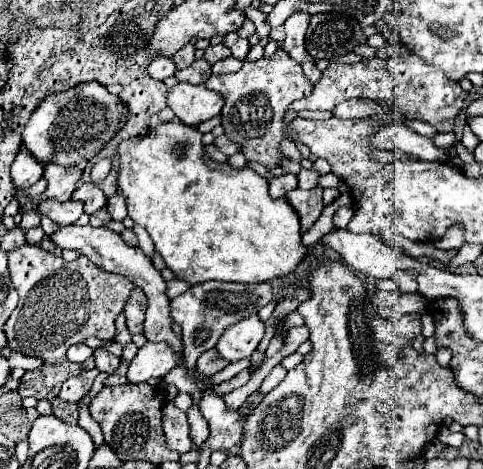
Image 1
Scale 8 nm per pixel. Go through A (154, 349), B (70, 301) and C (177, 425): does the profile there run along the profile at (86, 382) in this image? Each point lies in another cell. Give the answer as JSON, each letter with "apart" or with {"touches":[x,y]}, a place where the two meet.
{"A":"apart","B":"apart","C":"apart"}

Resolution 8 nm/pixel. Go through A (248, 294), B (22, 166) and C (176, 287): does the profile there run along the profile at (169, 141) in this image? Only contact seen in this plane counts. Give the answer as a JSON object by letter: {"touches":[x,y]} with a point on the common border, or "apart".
{"A":{"touches":[229,281]},"B":"apart","C":{"touches":[184,281]}}

